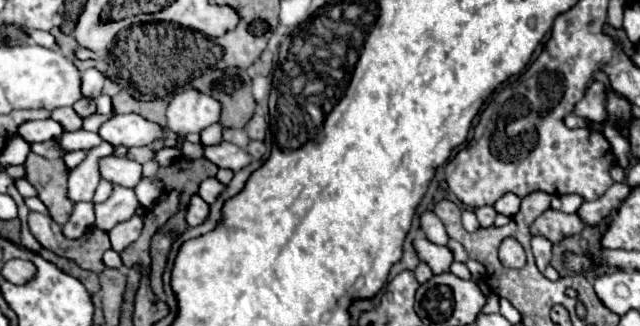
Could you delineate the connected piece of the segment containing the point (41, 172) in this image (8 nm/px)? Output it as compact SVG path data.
M29 154L25 168L25 178L37 188L39 198L49 208L51 218L63 226L73 212L73 202L67 196L69 168L65 166L63 158L49 160L39 154Z

